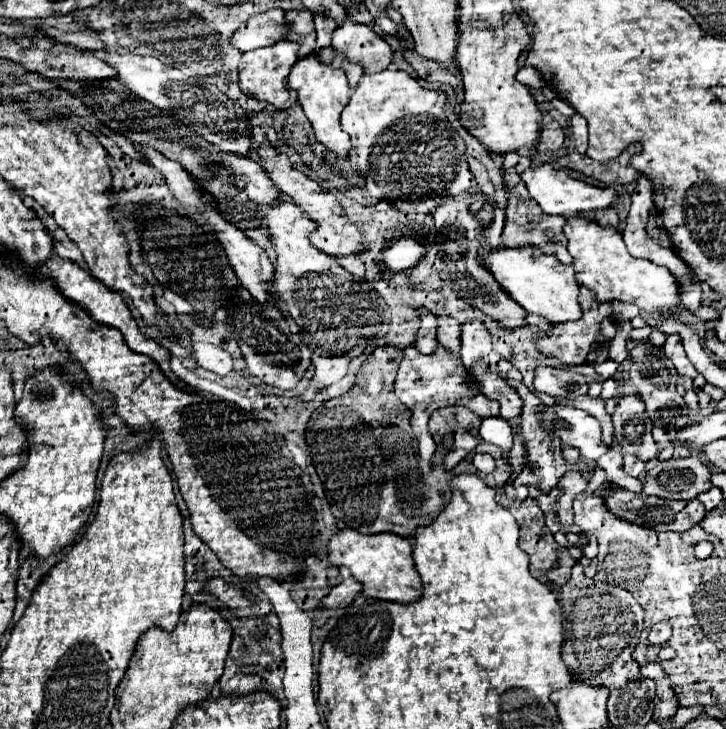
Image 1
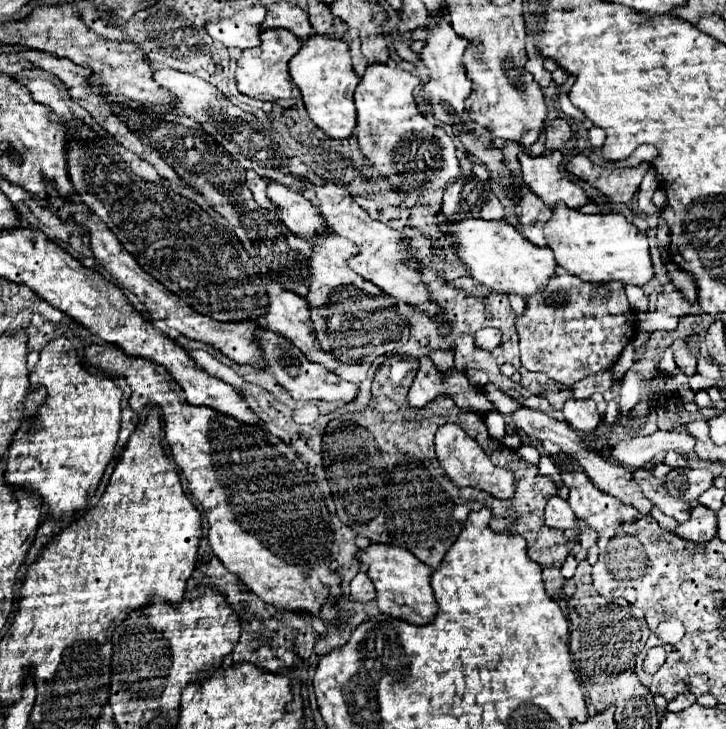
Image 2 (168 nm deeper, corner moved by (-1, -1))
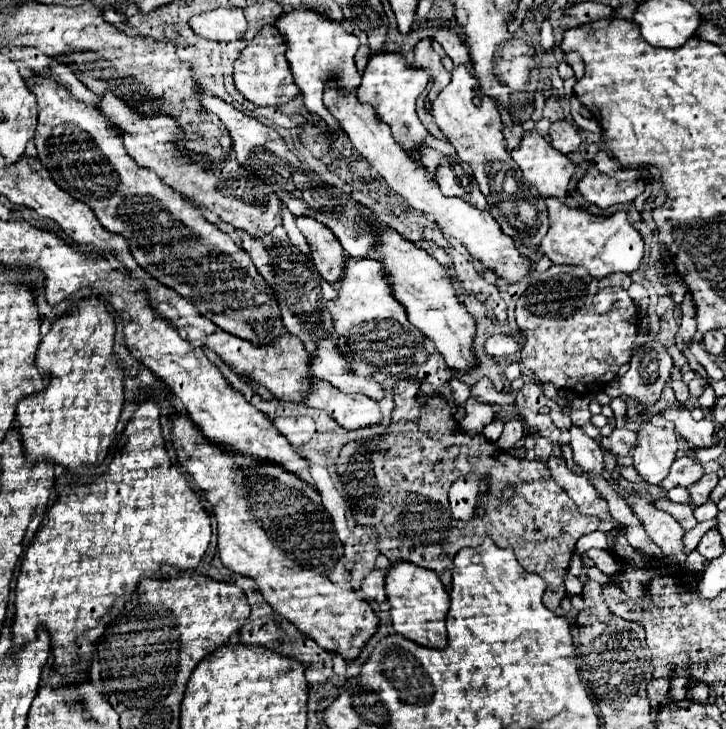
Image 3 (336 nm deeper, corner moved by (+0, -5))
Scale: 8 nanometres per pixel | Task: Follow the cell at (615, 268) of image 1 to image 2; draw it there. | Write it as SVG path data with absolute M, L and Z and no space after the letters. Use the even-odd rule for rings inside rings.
M559 203L545 225L545 239L555 253L557 265L583 281L597 285L619 281L621 285L643 287L655 277L647 237L619 213L587 215Z

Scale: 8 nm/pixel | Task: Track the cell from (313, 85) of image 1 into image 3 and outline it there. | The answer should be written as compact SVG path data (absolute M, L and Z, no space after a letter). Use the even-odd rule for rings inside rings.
M306 7L284 11L274 25L278 27L280 35L286 41L286 47L288 47L286 57L294 73L294 83L302 91L306 109L310 113L320 115L330 127L338 127L338 121L330 115L330 111L322 103L322 87L324 83L334 83L342 91L354 91L358 87L360 73L356 71L356 65L354 65L358 37L344 31L344 27L338 21L332 21L330 17Z

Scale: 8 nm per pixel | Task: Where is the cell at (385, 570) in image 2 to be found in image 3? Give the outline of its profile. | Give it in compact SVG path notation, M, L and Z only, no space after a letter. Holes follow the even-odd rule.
M394 563L390 565L386 575L386 593L396 633L422 647L444 649L448 645L444 621L450 609L450 595L434 571L424 567L414 567L412 563Z

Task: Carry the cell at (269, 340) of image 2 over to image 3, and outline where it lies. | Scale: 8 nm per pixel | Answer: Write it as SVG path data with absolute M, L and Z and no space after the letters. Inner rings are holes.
M316 381L310 395L304 401L308 407L326 411L340 427L352 431L362 427L372 427L382 421L382 413L376 401L366 399L366 395L348 395L330 387L330 383Z

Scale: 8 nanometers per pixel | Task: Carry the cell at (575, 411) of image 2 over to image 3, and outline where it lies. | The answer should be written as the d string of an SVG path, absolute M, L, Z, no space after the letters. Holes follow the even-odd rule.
M570 427L570 435L572 435L572 449L574 449L574 461L576 465L590 475L600 475L604 473L604 461L602 461L602 449L600 445L590 439L588 435L584 435L584 431L580 427Z

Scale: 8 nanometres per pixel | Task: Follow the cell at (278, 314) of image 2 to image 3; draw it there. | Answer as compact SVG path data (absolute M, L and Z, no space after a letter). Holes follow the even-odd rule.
M318 341L318 355L312 357L312 371L316 379L328 381L342 393L362 393L374 401L384 397L384 387L380 383L376 383L372 377L364 379L352 373L348 361L342 357L334 341Z

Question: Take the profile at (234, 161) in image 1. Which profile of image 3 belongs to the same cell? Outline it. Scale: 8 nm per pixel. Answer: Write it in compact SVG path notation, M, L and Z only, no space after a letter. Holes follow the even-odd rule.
M298 217L296 225L304 233L312 249L312 261L320 271L322 279L328 283L338 283L344 275L346 267L346 253L334 233L310 217Z

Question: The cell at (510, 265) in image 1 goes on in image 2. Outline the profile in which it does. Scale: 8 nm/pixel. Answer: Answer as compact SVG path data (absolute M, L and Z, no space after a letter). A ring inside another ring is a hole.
M439 217L437 225L441 231L449 233L453 241L459 245L457 255L461 261L471 269L471 277L479 281L481 285L491 287L499 293L515 293L523 299L535 295L537 291L545 289L549 285L549 279L557 273L557 263L553 257L553 251L549 247L537 247L523 239L519 231L501 221L485 221L477 217L465 217L453 225L449 225L447 219Z

